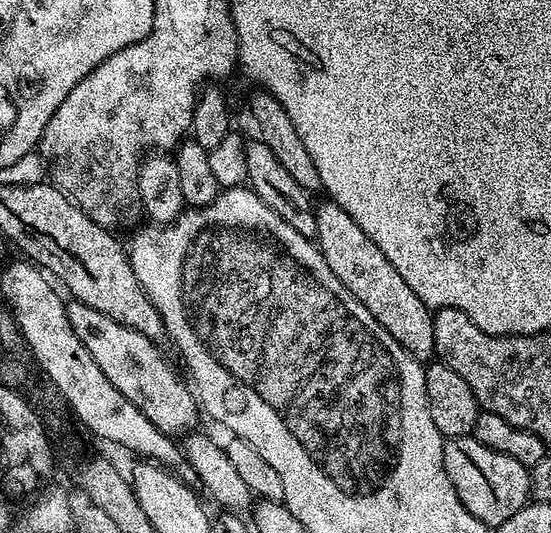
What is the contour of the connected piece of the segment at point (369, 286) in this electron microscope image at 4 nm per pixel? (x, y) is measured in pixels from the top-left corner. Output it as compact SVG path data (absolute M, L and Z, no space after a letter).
M318 202L315 207L315 225L317 233L315 242L318 249L323 253L323 261L327 261L327 266L331 268L331 273L339 277L339 281L345 286L353 296L411 353L415 358L422 361L429 361L434 358L435 352L435 329L433 328L433 311L415 293L411 293L407 281L399 277L395 270L395 265L383 257L383 249L351 221L348 213L343 213L343 209L335 202Z

